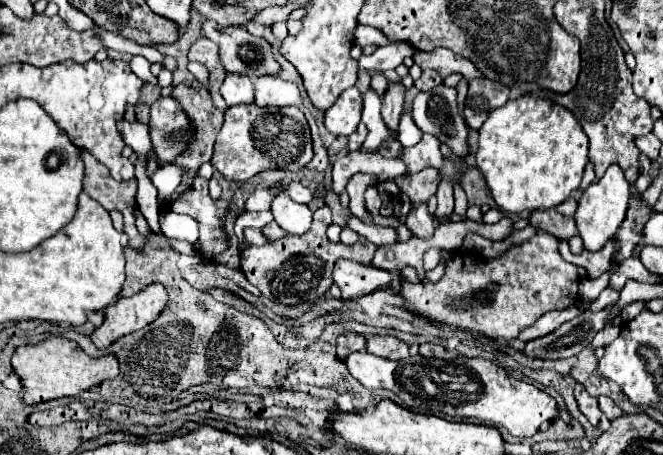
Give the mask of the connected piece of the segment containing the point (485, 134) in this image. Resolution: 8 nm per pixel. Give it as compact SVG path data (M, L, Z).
M522 95L492 109L478 131L476 165L494 201L510 213L550 209L578 191L588 163L588 139L580 123L562 105L538 97Z

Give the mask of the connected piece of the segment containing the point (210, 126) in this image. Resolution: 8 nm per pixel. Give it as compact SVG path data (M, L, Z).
M198 81L176 85L176 87L172 89L170 97L178 101L178 105L182 107L182 111L184 111L184 113L188 115L188 119L192 121L194 135L192 135L192 141L190 141L188 149L172 161L172 165L182 167L186 173L182 175L182 183L178 185L178 189L176 189L176 193L174 193L172 197L168 197L168 199L158 199L160 209L170 207L170 203L172 203L172 201L176 201L176 199L178 199L178 197L180 197L180 195L182 195L182 193L192 185L192 181L194 181L194 177L196 177L196 173L198 173L198 167L200 167L204 161L210 161L210 157L212 157L212 145L214 145L214 141L216 141L216 133L220 131L220 125L222 125L222 111L218 111L218 109L214 107L210 93L208 93L208 91L204 89L204 85L200 85Z

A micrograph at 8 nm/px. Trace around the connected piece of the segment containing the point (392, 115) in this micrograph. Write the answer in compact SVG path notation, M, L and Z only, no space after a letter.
M388 85L386 93L382 97L380 115L392 135L398 135L398 123L400 123L402 111L404 111L404 91L406 89L402 85Z

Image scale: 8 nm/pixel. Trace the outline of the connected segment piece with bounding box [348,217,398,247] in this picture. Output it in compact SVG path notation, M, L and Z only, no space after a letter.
M348 217L348 227L354 229L360 237L366 237L370 243L374 243L376 247L382 245L392 245L396 243L398 235L394 227L380 227L380 225L372 225L372 223L364 223L358 217Z

